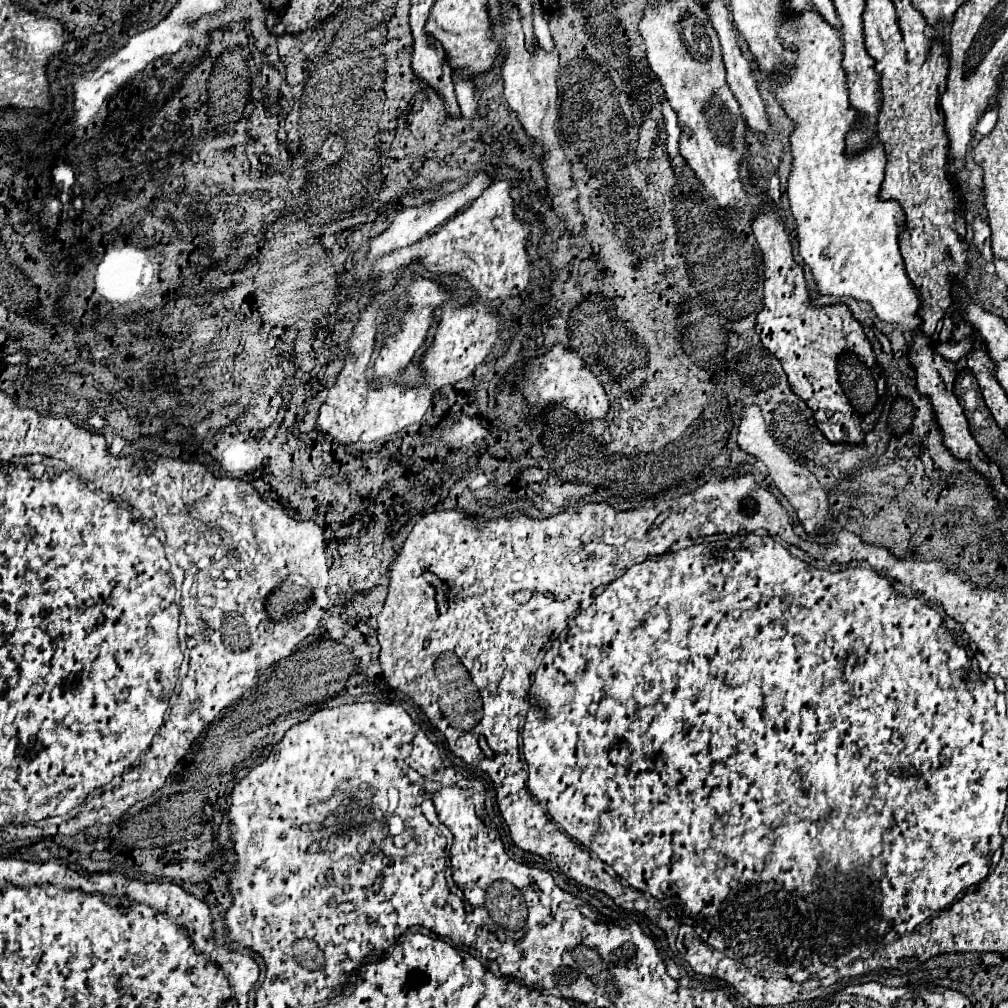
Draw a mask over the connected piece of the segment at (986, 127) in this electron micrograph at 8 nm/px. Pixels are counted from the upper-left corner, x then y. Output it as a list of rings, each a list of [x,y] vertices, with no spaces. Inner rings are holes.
[[[988,108],[986,110],[986,114],[982,116],[982,122],[980,122],[980,126],[976,126],[976,132],[978,134],[988,134],[992,128],[994,128],[994,124],[996,124],[996,120],[998,120],[998,114],[996,114],[996,108]]]

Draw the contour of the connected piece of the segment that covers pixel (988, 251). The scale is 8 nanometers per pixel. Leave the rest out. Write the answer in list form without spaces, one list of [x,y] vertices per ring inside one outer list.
[[[980,216],[972,218],[972,242],[974,242],[974,246],[978,248],[978,252],[982,256],[992,256],[990,228],[988,228],[988,224]]]

